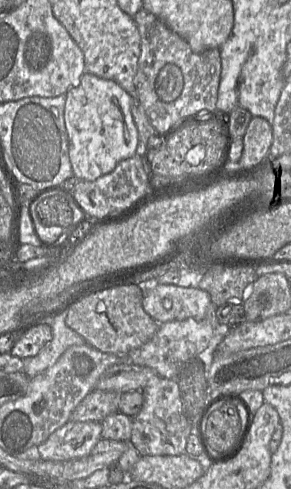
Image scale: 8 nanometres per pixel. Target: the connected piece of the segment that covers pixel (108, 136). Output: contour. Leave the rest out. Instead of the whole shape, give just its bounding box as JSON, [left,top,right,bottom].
[64,72,139,181]

